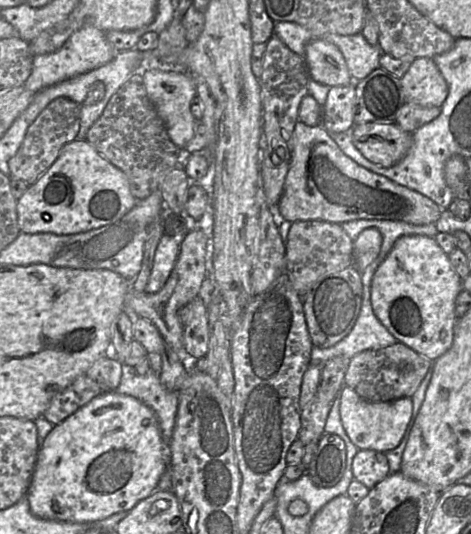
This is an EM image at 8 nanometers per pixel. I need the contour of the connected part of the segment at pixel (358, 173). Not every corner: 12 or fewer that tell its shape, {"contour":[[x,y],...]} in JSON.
{"contour":[[300,120],[278,218],[433,224],[442,208]]}

